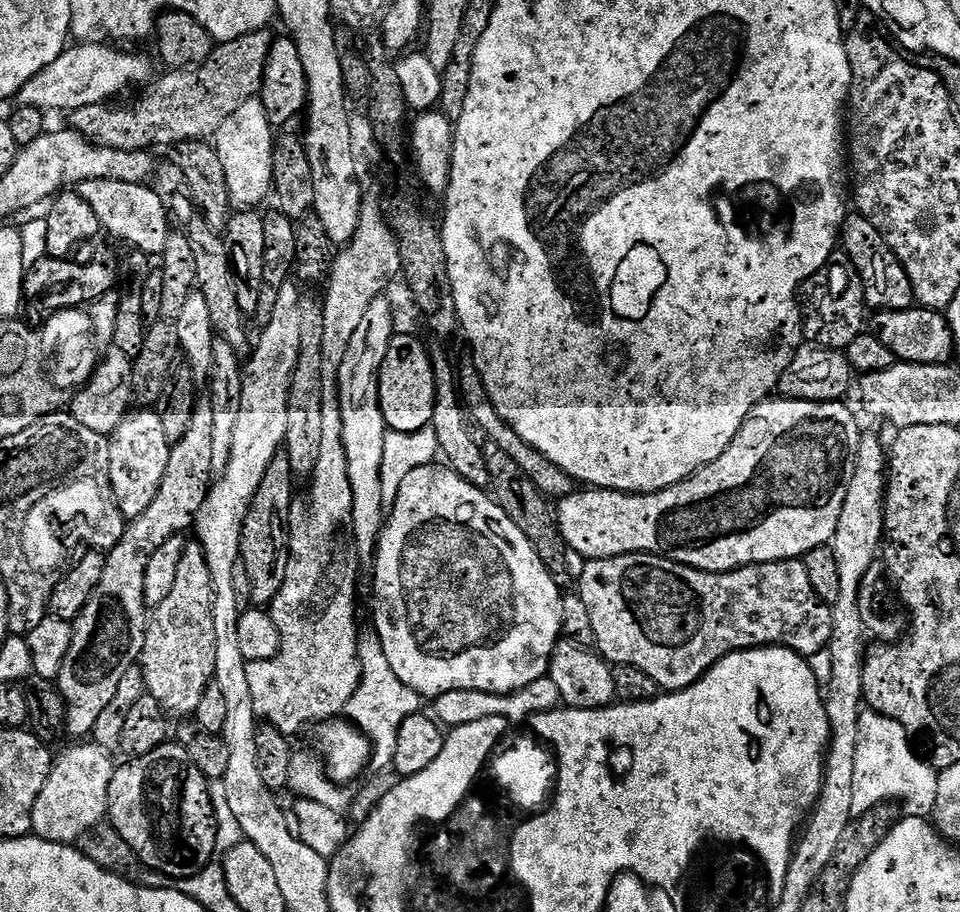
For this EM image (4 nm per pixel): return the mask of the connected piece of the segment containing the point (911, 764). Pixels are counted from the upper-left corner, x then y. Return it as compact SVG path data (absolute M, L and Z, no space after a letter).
M864 710L858 717L856 765L853 779L854 807L856 816L856 800L860 800L863 813L878 807L891 804L894 800L914 798L922 790L924 797L931 799L937 794L939 773L932 770L920 760L912 748L909 729L896 720L880 713Z

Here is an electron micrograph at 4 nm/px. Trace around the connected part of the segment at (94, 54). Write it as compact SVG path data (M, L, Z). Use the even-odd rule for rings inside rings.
M84 44L81 48L69 47L58 60L60 72L64 72L64 68L76 68L84 84L31 84L28 82L18 95L19 101L22 100L21 103L25 107L73 112L81 109L82 106L105 103L110 100L110 97L128 89L131 84L147 85L153 79L150 57L139 56L136 52L119 52L118 49L107 48L104 44Z

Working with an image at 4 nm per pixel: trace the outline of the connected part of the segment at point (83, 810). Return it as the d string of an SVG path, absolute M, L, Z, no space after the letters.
M86 744L59 755L32 811L33 835L56 843L73 843L80 834L76 828L91 833L103 821L100 819L109 815L108 791L114 788L113 775L111 758Z

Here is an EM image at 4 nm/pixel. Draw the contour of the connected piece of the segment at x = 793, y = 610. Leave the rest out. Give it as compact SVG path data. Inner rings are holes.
M631 552L625 556L608 556L604 560L589 559L585 564L588 565L580 572L580 596L584 599L585 606L592 611L592 624L596 627L597 638L617 656L615 659L619 663L638 666L638 670L650 674L650 678L654 678L657 689L663 690L665 693L681 692L683 688L697 684L719 660L732 652L761 646L787 646L804 654L820 651L823 653L832 640L833 609L816 592L805 561L800 558L775 560L769 564L751 564L745 568L734 568L730 572L703 572L701 568L679 564L676 560L651 552Z

